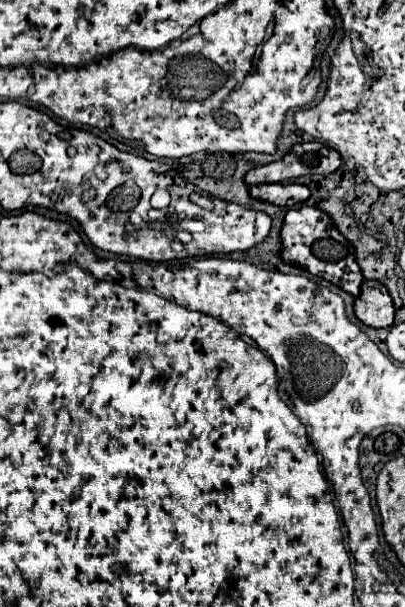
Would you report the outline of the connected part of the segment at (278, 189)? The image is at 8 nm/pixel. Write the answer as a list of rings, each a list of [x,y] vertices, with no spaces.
[[[259,184],[259,186],[249,186],[249,194],[253,198],[265,200],[277,206],[301,204],[303,200],[309,198],[309,190],[301,184]]]

